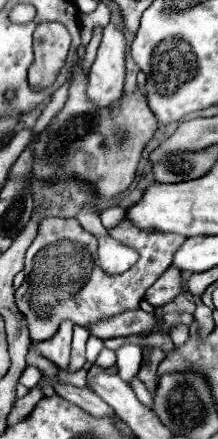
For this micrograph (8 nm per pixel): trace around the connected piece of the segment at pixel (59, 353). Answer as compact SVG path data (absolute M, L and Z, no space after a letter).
M62 321L58 331L54 333L54 337L40 341L38 343L38 351L48 357L50 361L54 361L60 369L68 367L70 361L70 343L72 343L72 321Z

